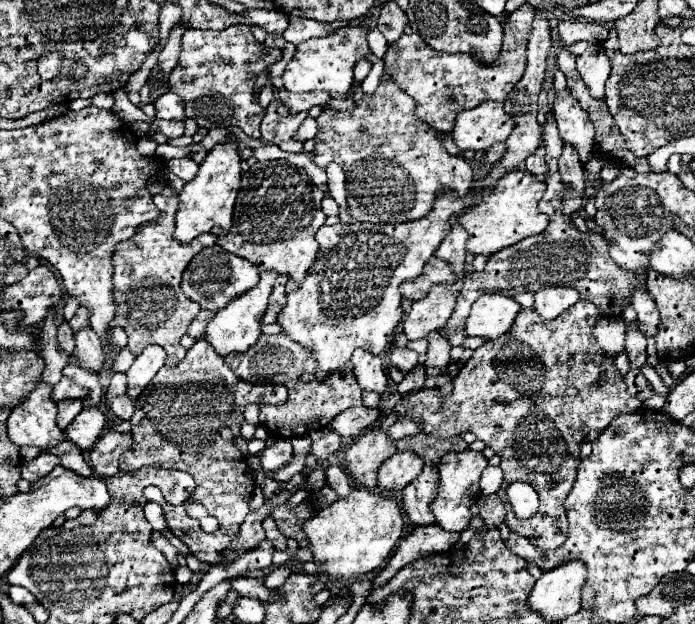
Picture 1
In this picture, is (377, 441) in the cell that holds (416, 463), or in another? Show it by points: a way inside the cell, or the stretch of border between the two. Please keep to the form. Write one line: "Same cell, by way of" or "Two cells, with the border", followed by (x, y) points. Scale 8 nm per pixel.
Two cells, with the border (377, 490), (377, 475), (380, 466), (382, 466), (382, 464), (384, 464), (384, 462), (388, 460), (388, 458), (391, 458), (397, 451)

